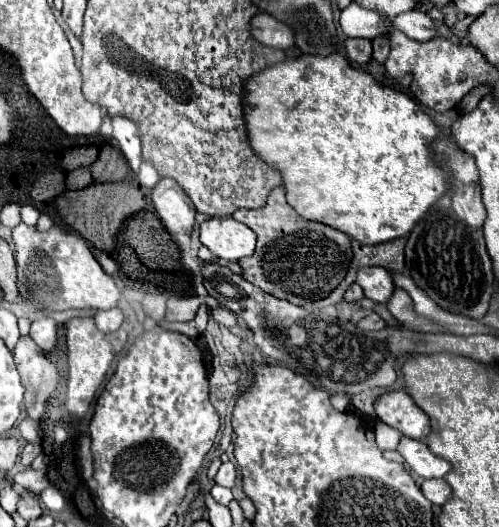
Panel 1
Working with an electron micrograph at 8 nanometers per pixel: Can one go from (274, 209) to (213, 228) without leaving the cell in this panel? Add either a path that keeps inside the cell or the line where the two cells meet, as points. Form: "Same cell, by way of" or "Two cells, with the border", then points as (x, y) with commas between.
Two cells, with the border (232, 216), (236, 221), (240, 221), (240, 223), (250, 227), (257, 237), (254, 253), (247, 257), (242, 257), (238, 262)

